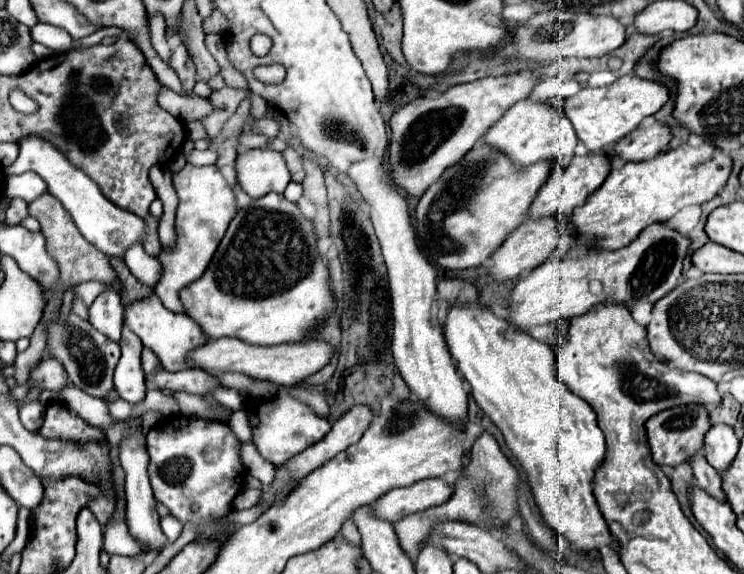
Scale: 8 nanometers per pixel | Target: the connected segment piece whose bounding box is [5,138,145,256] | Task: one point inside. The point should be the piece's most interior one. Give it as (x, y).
(112, 230)

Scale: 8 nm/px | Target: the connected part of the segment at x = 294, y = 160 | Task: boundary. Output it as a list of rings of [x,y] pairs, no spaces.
[[[287,144],[287,148],[285,148],[283,156],[285,156],[287,168],[289,168],[289,172],[291,172],[291,178],[293,178],[295,182],[301,182],[303,176],[305,176],[305,172],[303,172],[303,158],[301,158],[301,156],[297,154],[297,150],[291,148],[289,144]]]

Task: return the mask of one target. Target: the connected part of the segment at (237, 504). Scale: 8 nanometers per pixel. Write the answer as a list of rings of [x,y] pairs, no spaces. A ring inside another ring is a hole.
[[[247,488],[247,490],[243,490],[243,492],[233,500],[233,508],[235,508],[235,510],[245,510],[245,508],[255,506],[259,500],[261,500],[261,490],[251,490],[251,488]]]

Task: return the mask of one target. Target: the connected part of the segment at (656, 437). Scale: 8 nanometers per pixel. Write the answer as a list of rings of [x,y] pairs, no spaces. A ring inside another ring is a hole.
[[[679,406],[679,408],[669,408],[661,414],[651,416],[645,422],[645,432],[647,432],[647,444],[651,450],[651,456],[655,460],[657,466],[677,466],[685,460],[689,460],[689,456],[693,456],[693,452],[701,450],[705,432],[709,430],[711,422],[709,422],[709,410],[705,406]]]

